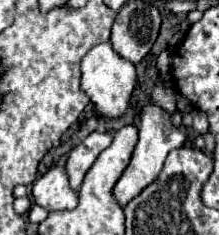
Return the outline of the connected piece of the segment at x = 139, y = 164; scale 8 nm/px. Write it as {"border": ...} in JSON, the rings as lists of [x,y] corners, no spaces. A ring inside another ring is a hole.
{"border":[[[149,99],[149,101],[141,107],[141,135],[139,135],[139,141],[137,141],[137,145],[135,145],[131,163],[127,165],[125,173],[121,175],[121,179],[117,181],[117,185],[115,185],[115,189],[113,189],[113,193],[115,193],[117,201],[119,201],[119,205],[125,207],[125,205],[127,205],[133,197],[137,197],[149,183],[153,183],[153,181],[159,177],[161,169],[163,169],[163,163],[165,163],[167,153],[173,151],[173,149],[185,147],[187,143],[189,143],[187,133],[183,133],[181,129],[173,127],[169,113],[167,113],[163,107],[155,105],[155,103]]]}

